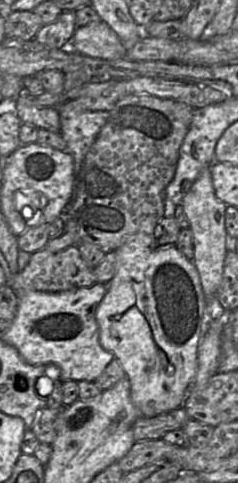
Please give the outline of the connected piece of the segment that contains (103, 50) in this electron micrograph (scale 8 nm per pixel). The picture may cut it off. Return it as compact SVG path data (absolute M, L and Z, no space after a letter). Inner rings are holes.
M104 21L91 22L77 27L69 40L73 50L94 58L106 60L124 59L127 48L117 33Z

